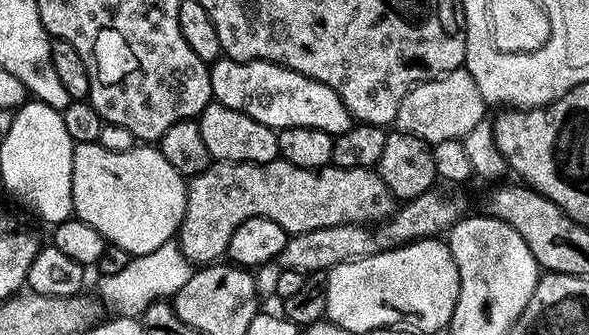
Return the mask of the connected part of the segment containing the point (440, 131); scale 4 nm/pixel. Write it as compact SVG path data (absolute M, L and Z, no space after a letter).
M460 68L450 70L442 78L430 78L420 86L415 86L401 100L401 108L397 112L394 125L404 134L412 134L429 144L436 144L443 141L453 141L455 139L466 139L466 134L471 134L479 126L479 121L483 118L485 103L481 96L481 88L473 80L473 76L467 69Z

